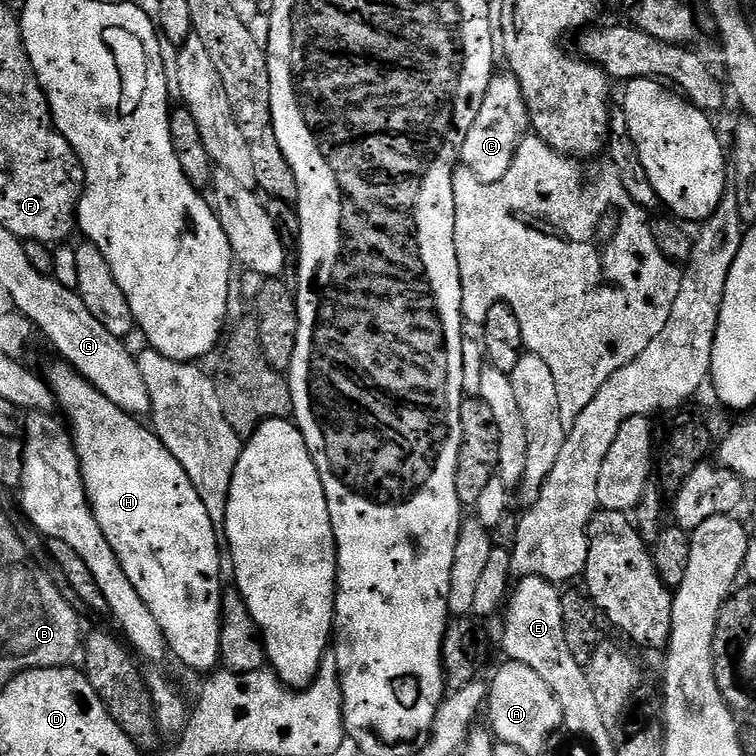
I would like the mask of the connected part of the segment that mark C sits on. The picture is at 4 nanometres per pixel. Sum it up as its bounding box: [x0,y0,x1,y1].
[460,74,530,184]

